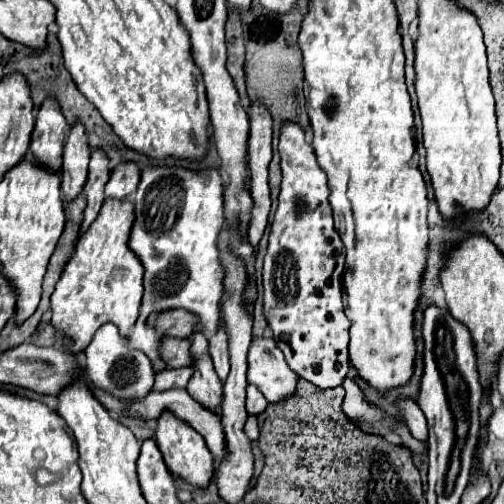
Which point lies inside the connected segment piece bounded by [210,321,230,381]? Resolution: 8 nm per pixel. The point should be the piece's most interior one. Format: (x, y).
(217, 344)

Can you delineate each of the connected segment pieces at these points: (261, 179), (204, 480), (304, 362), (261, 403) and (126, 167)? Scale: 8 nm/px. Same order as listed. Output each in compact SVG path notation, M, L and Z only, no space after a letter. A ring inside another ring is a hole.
M250 103L250 139L248 139L248 169L252 175L252 195L254 195L254 209L250 221L250 243L256 249L270 213L270 191L268 191L268 163L272 159L272 117L264 109L264 105Z
M164 411L158 419L158 427L156 427L156 443L164 455L164 461L168 465L168 469L176 475L176 477L182 477L186 479L188 483L192 485L208 485L210 479L212 479L212 473L214 473L214 459L212 459L212 453L208 451L206 447L206 441L204 437L192 429L186 421L178 419L174 413L170 411Z
M284 121L280 129L282 157L282 191L278 197L278 211L270 231L268 253L264 257L264 315L274 331L274 341L286 357L288 367L306 381L328 389L342 385L348 373L348 327L350 321L342 307L342 277L346 269L346 255L340 235L334 227L332 207L328 203L328 175L320 169L312 147L304 139L304 131L294 121Z
M248 385L246 387L246 411L250 415L258 415L258 413L262 413L262 409L266 409L266 405L268 405L268 401L258 391L258 387L256 385Z
M134 161L118 163L118 167L114 167L110 181L106 185L106 197L124 199L136 191L138 183L140 183L138 163L134 163Z

